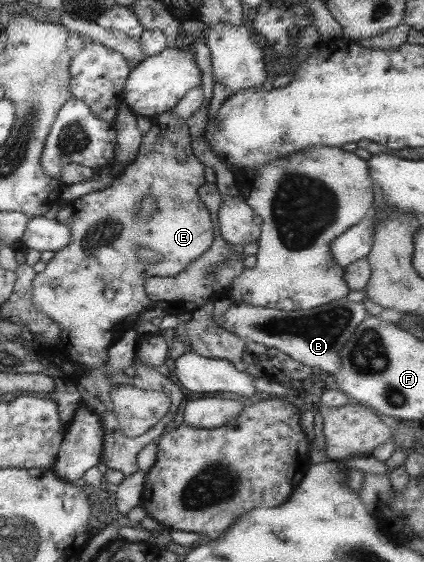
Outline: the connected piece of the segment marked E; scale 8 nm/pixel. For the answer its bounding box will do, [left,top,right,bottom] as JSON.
[31,109,217,370]

